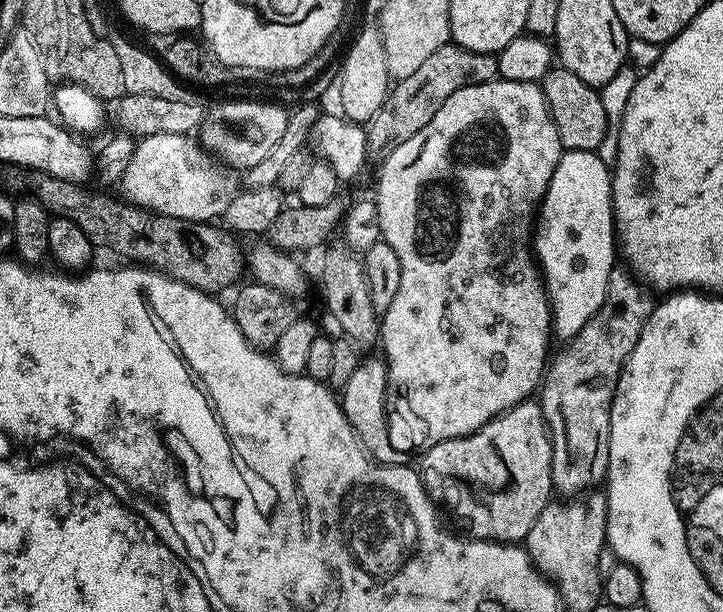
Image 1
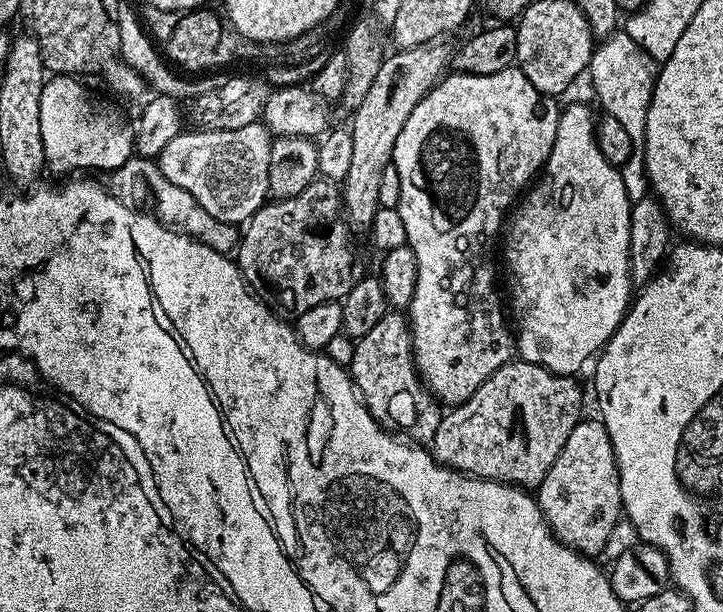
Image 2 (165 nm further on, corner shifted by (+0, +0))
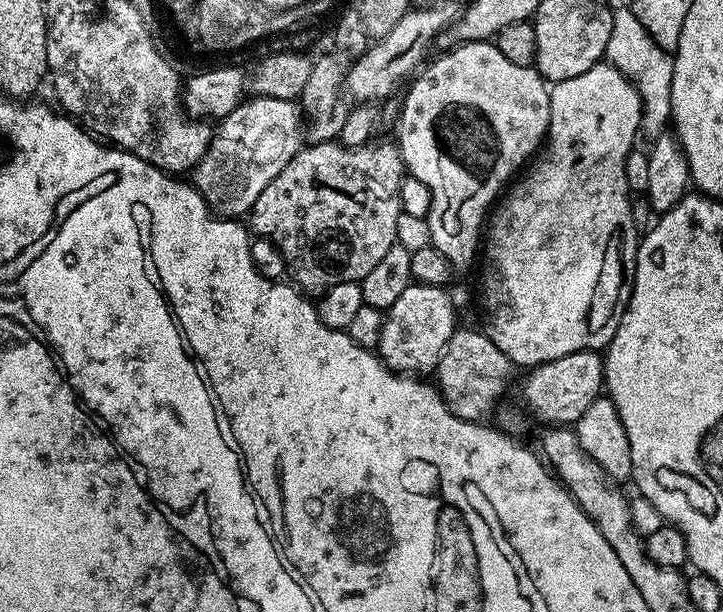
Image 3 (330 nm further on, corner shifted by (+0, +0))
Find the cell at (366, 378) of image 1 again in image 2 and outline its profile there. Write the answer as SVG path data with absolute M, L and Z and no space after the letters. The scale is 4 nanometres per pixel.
M390 310L382 322L370 329L370 334L356 341L350 375L368 412L383 428L395 430L416 442L431 442L434 434L438 434L442 405L428 391L416 371L416 359L412 356L412 330L403 311Z

